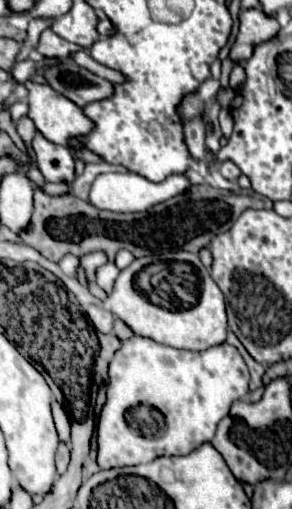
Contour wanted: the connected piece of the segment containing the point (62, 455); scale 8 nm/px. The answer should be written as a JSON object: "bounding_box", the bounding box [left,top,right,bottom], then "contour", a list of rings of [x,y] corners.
{"bounding_box":[57,442,69,474],"contour":[[[65,442],[59,444],[59,450],[57,450],[57,472],[63,474],[67,470],[67,464],[69,464],[69,446]]]}

